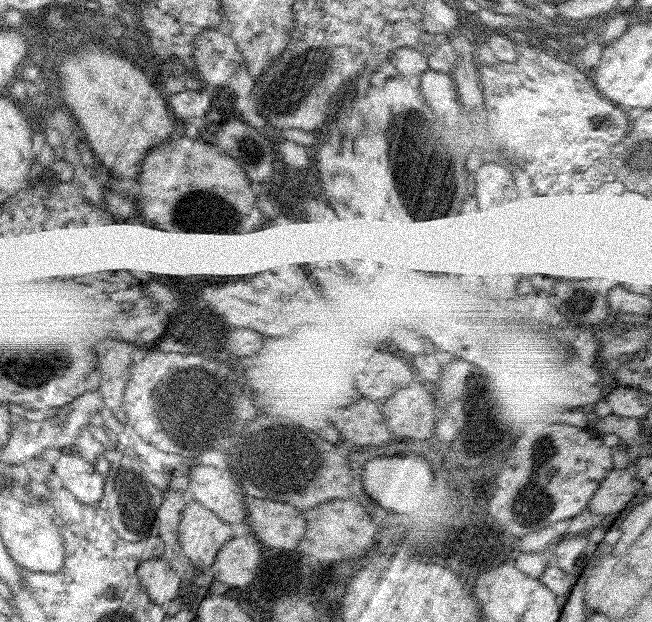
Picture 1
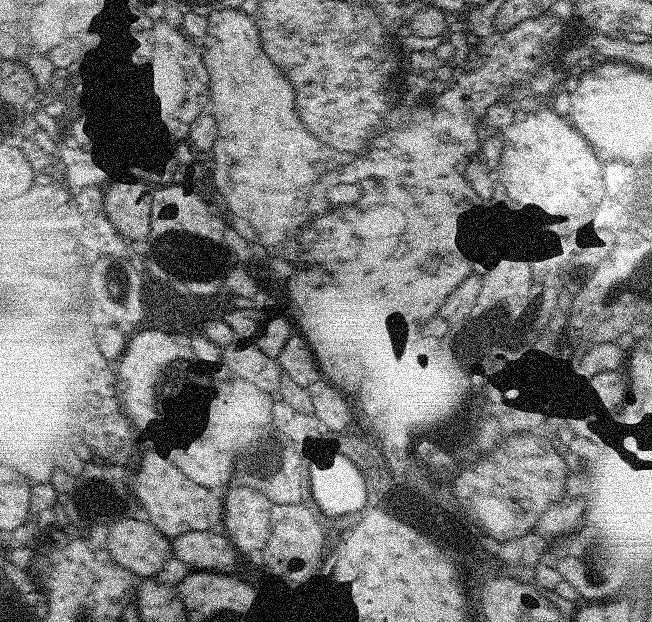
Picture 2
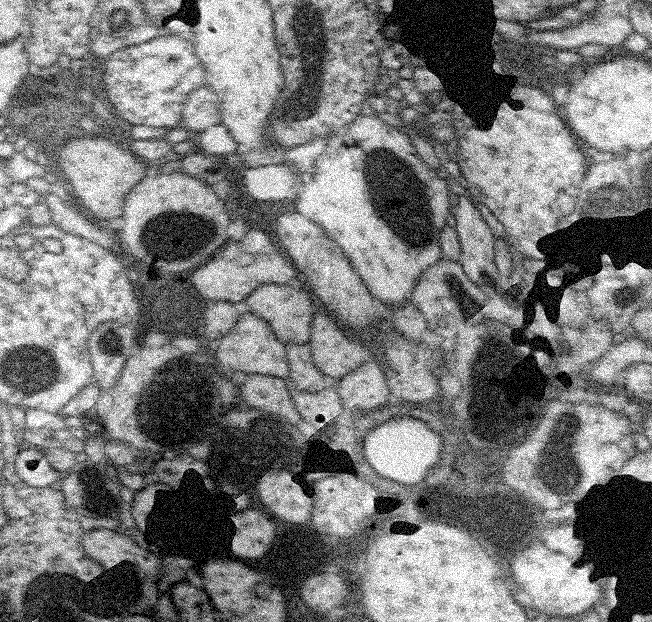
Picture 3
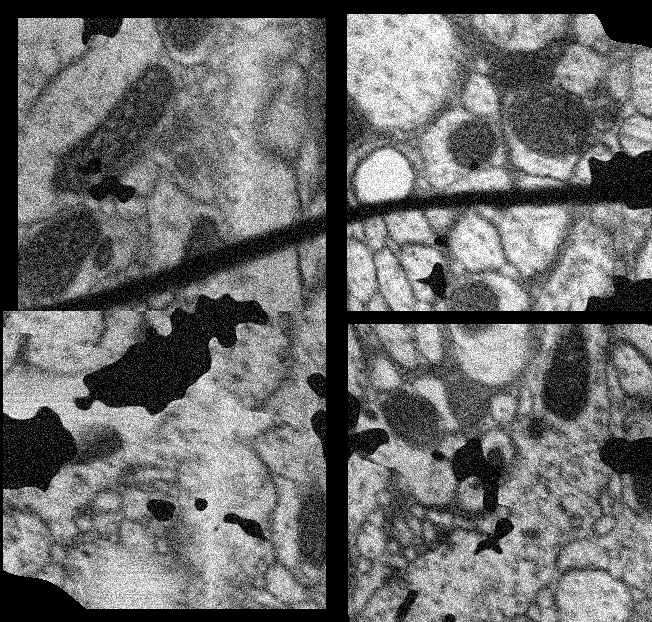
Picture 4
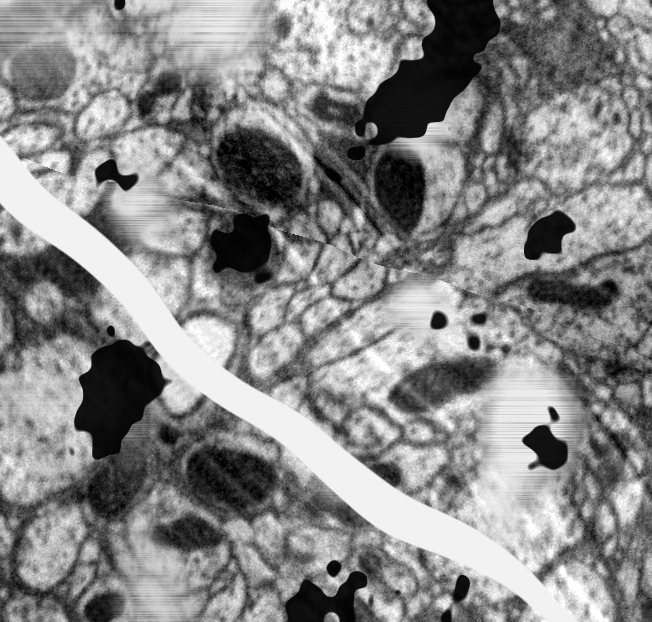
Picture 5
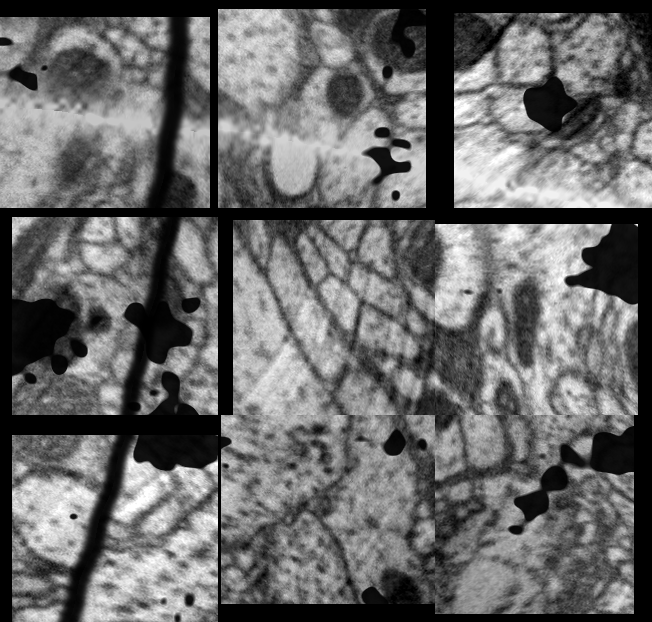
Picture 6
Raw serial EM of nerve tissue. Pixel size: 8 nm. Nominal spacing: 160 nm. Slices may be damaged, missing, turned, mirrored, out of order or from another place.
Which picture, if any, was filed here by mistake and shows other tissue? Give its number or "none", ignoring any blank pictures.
none

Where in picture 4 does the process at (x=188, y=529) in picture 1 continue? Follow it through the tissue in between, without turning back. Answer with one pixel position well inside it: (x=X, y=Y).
(x=533, y=236)

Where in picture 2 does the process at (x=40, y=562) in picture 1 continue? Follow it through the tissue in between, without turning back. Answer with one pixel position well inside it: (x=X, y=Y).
(x=3, y=495)

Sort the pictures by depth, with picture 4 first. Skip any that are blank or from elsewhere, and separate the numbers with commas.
4, 6, 2, 5, 3, 1

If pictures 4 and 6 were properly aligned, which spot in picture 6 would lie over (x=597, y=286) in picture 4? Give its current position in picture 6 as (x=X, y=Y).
(x=590, y=182)

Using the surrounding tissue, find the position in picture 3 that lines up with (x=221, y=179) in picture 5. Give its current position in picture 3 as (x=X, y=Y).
(x=189, y=436)

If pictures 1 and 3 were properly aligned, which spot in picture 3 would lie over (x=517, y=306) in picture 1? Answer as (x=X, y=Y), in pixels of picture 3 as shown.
(x=490, y=281)

